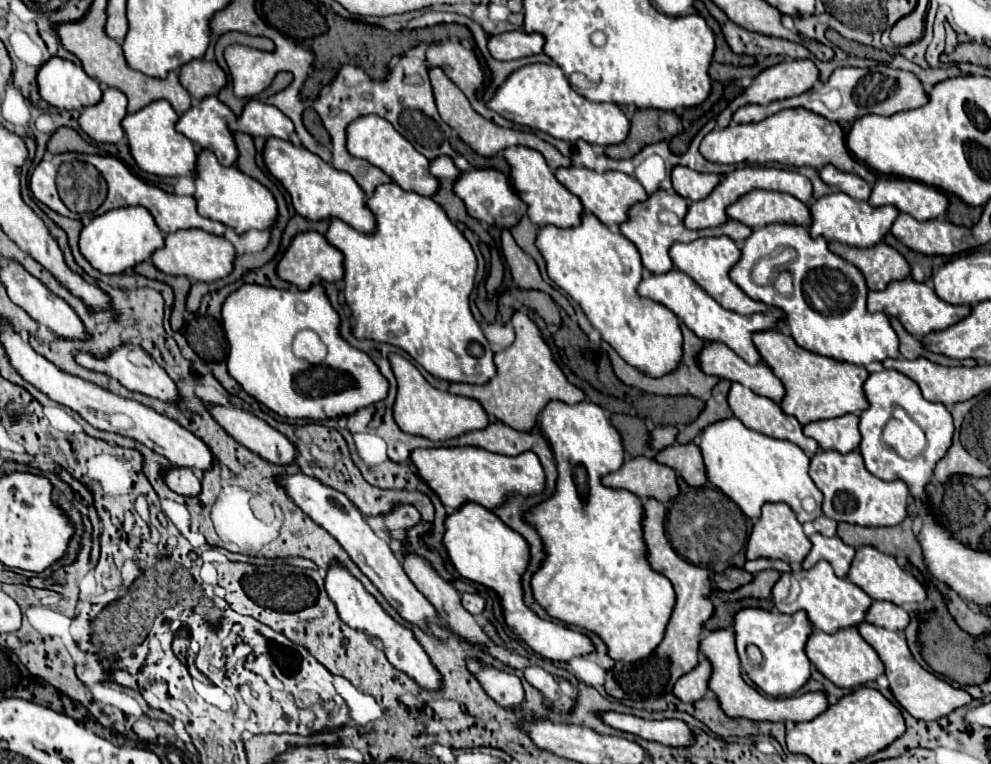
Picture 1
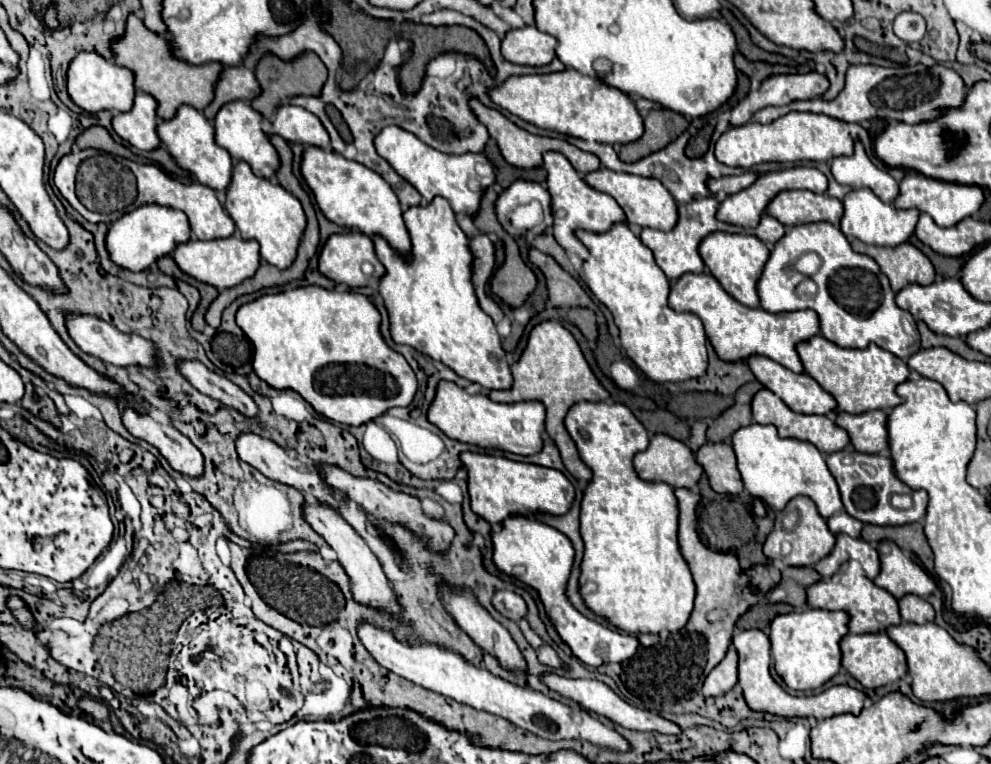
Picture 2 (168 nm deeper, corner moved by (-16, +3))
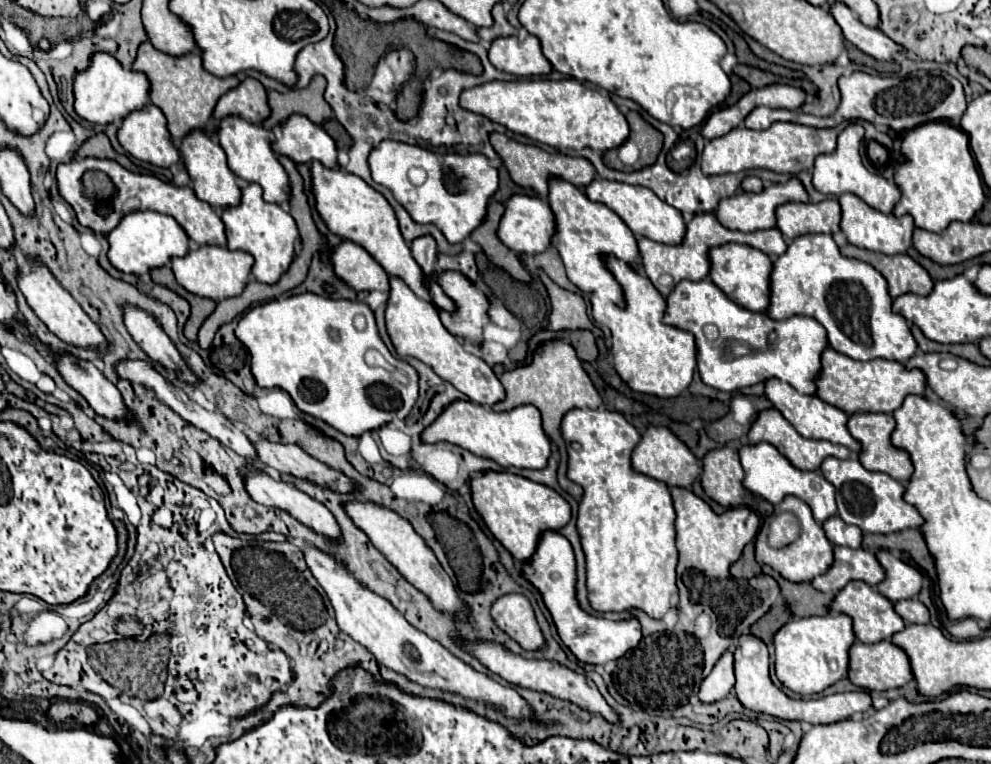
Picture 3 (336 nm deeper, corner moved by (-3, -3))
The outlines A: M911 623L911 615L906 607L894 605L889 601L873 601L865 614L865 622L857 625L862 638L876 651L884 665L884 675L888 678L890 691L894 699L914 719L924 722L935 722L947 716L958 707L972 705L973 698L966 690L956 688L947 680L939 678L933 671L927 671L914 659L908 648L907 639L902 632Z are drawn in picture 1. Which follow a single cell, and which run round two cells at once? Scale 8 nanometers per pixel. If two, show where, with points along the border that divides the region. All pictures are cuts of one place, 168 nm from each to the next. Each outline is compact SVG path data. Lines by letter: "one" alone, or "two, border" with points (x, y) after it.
A: two, border (865, 622), (871, 622), (877, 626), (890, 628), (901, 633)

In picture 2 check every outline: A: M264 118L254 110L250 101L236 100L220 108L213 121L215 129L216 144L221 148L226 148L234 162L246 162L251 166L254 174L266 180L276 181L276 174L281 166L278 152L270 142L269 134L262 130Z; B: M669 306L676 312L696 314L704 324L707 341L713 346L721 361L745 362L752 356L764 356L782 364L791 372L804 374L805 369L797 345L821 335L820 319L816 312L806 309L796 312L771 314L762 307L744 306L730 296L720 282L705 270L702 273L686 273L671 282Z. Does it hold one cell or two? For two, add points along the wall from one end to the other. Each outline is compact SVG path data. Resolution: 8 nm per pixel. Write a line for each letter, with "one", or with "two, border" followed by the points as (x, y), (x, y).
A: one
B: one

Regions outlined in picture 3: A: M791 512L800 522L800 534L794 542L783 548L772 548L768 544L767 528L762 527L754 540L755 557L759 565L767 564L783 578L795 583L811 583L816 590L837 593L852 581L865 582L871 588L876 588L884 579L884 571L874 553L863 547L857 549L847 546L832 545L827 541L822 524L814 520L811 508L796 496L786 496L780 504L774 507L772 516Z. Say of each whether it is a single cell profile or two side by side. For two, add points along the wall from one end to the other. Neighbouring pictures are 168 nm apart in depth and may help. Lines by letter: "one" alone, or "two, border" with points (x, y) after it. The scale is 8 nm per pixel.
A: two, border (834, 545), (832, 547), (832, 561), (811, 582)

